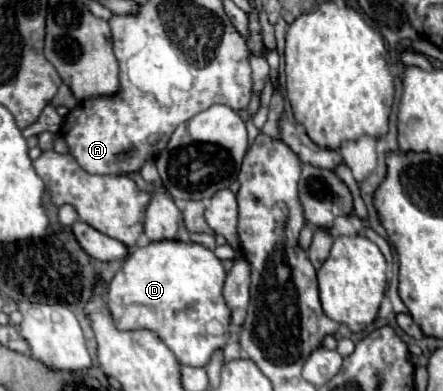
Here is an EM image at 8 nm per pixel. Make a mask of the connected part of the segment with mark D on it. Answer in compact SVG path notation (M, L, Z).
M158 240L144 248L134 250L114 274L108 288L108 308L112 312L114 324L120 330L154 330L160 340L174 352L184 366L206 366L216 350L222 350L230 338L230 308L224 304L222 286L226 280L226 270L222 260L204 244L182 242L182 240Z

